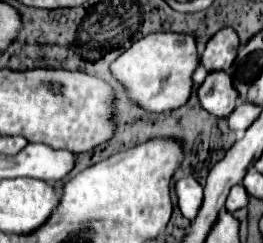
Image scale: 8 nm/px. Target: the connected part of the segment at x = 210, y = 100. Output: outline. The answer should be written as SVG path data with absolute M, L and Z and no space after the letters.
M226 71L208 73L206 81L198 89L202 107L214 117L228 117L236 107L236 89L232 89L232 77Z

